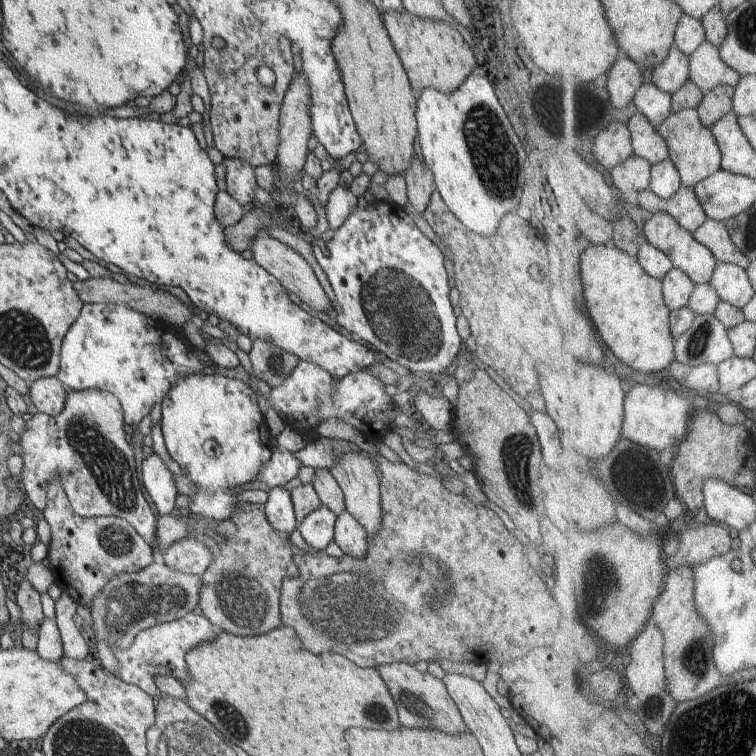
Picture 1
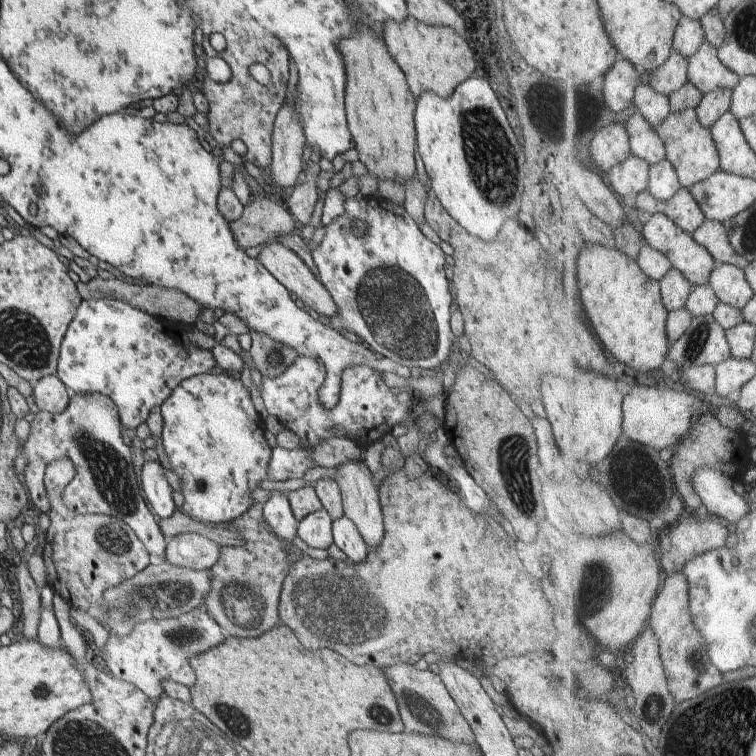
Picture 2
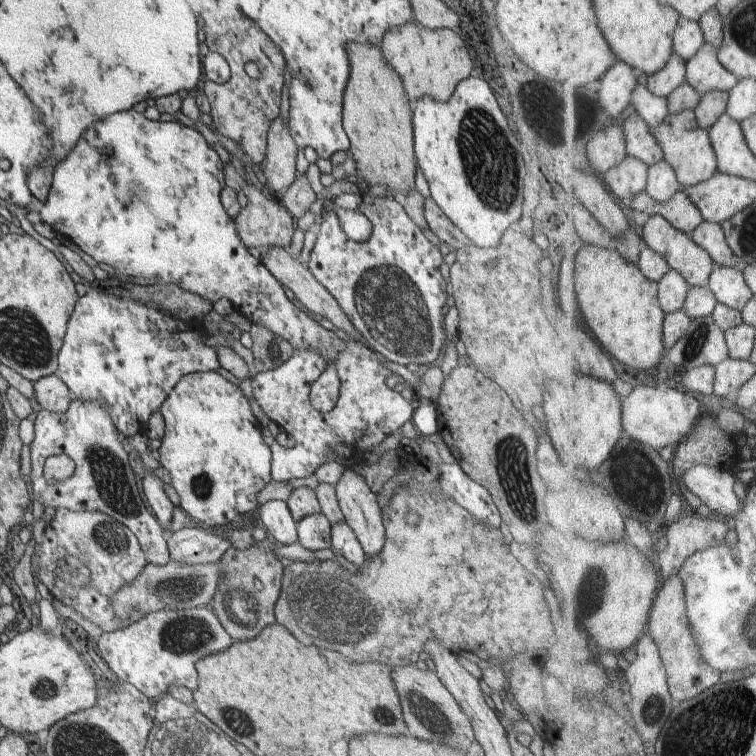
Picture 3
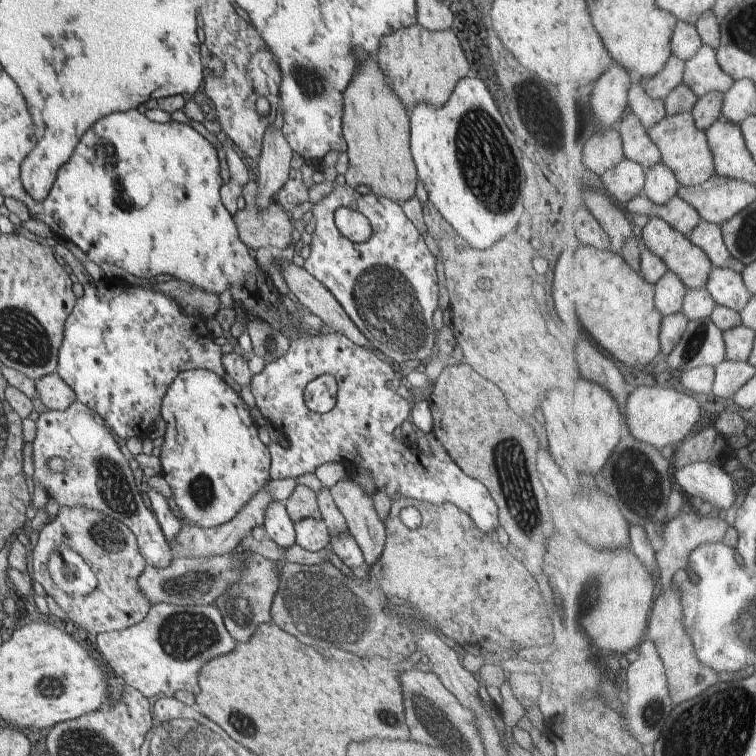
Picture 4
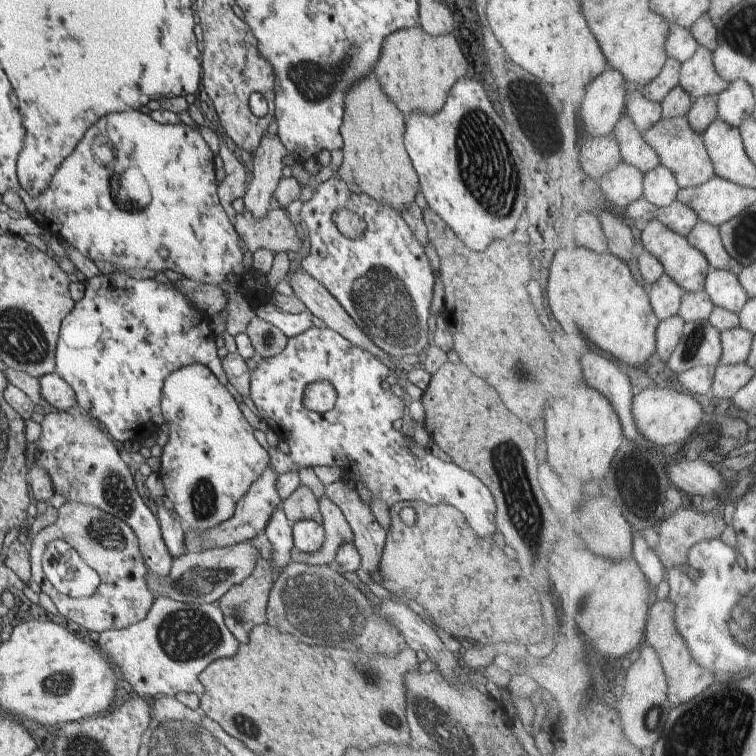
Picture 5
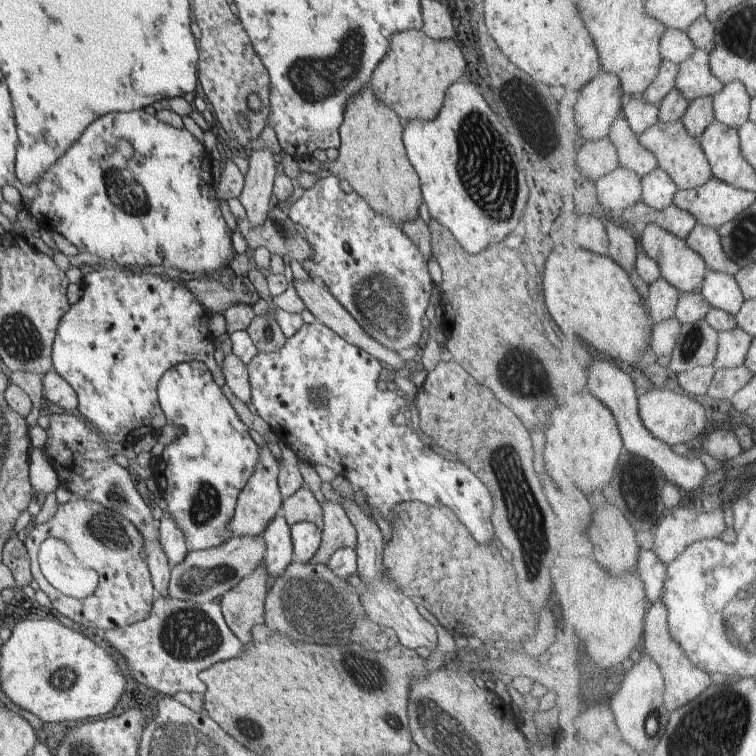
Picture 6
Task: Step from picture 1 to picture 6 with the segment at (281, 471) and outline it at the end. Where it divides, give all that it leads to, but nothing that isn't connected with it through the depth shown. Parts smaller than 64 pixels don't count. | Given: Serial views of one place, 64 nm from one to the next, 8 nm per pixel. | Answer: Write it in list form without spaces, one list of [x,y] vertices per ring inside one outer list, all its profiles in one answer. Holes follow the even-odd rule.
[[[304,323],[302,328],[286,339],[284,346],[273,353],[259,352],[252,361],[247,364],[247,371],[249,372],[249,379],[251,382],[251,402],[255,405],[261,414],[273,423],[273,428],[280,436],[280,440],[284,441],[293,450],[294,454],[300,460],[310,465],[329,465],[334,469],[336,474],[341,473],[349,480],[353,486],[354,491],[362,490],[366,494],[366,502],[373,509],[379,510],[384,518],[389,520],[391,526],[393,524],[393,514],[396,505],[406,501],[422,501],[427,505],[446,505],[452,509],[457,517],[467,526],[467,529],[473,534],[473,537],[480,543],[490,543],[495,537],[492,520],[490,520],[490,512],[492,512],[492,496],[488,492],[488,488],[484,486],[483,482],[462,462],[454,460],[446,460],[439,456],[432,450],[429,445],[424,445],[418,434],[413,431],[413,428],[408,429],[407,426],[394,426],[393,420],[396,416],[396,408],[398,406],[398,399],[394,394],[388,394],[386,390],[376,390],[377,376],[381,373],[381,368],[385,367],[379,360],[376,360],[371,354],[364,352],[361,348],[346,342],[341,336],[338,336],[332,329],[329,329],[324,323]],[[316,395],[326,395],[329,400],[326,405],[316,405],[313,398]]]

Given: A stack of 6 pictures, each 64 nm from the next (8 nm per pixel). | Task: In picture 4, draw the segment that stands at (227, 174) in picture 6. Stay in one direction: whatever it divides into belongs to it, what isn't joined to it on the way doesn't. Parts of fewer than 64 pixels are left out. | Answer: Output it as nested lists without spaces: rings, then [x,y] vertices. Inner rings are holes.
[[[224,144],[222,146],[224,152],[226,152],[230,178],[229,182],[220,187],[220,201],[232,216],[232,220],[234,220],[234,216],[240,209],[237,202],[242,196],[242,186],[249,181],[248,168],[234,150],[224,146]]]

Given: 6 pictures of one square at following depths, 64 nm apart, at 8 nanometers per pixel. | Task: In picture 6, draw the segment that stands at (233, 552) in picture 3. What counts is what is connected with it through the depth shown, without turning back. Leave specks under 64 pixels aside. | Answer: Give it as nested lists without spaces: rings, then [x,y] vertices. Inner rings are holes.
[[[262,562],[250,576],[243,577],[218,599],[228,628],[243,645],[250,642],[254,625],[265,624],[265,598],[270,583],[269,572]]]

